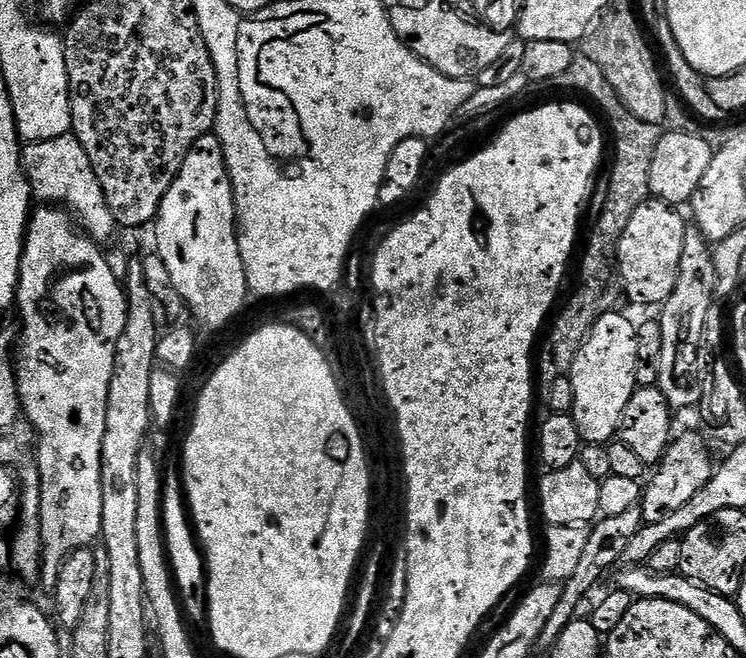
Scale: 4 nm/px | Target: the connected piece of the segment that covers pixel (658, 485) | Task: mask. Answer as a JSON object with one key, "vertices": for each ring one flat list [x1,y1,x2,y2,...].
{"vertices":[[688,432,685,436,677,435,668,445,667,454,653,471,657,472,653,474,652,481,650,476,642,488,642,499,638,507,644,515,645,524,662,522,670,518,670,514,682,510,682,506,686,506,686,502,690,502,690,498,694,498,694,494,698,494,702,486,706,486,706,482,710,482,714,463,712,464,712,456,708,453,709,441,705,440,696,432]]}

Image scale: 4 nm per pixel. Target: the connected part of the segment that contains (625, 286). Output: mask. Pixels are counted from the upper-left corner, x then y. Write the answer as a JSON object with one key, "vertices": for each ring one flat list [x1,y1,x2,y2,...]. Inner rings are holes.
{"vertices":[[649,198,634,210,634,218,630,218,618,242,616,257,620,263,622,292,636,304,663,305,678,282,686,221,676,212,679,211,673,205]]}

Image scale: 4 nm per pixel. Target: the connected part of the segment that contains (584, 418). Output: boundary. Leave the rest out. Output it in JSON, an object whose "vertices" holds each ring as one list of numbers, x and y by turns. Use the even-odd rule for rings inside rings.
{"vertices":[[620,310,602,314,594,330,590,330,582,350,578,350,578,358,574,358,570,373,574,386,574,406,570,415,578,426,578,434,584,444,607,445,617,439,626,402,630,402,638,387,636,329,637,325,631,324]]}

